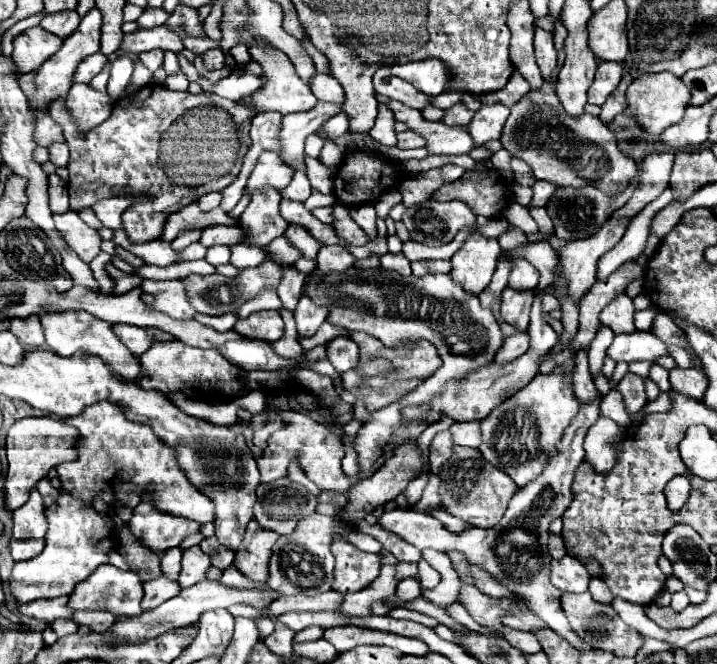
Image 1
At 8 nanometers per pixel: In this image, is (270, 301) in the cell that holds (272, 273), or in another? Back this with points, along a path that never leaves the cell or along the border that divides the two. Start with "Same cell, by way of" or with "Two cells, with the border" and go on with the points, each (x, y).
Two cells, with the border (234, 312), (244, 303), (256, 298), (261, 290), (270, 289), (277, 291)

